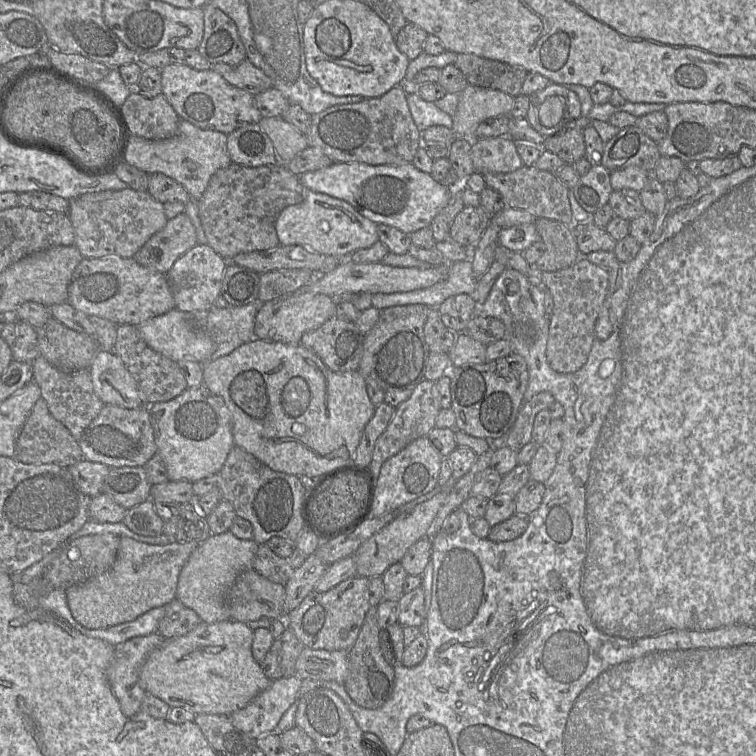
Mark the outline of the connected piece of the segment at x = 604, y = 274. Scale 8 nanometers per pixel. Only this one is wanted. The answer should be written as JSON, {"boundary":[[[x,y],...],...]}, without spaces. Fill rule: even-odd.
{"boundary":[[[581,256],[572,266],[542,272],[540,278],[553,298],[546,347],[547,362],[558,373],[574,373],[586,363],[591,351],[595,324],[609,286],[609,273]]]}

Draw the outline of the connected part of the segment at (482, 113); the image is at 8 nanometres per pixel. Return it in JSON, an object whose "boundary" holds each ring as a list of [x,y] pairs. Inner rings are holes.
{"boundary":[[[467,85],[459,93],[459,101],[452,116],[456,137],[474,139],[478,125],[491,117],[508,116],[514,98],[499,90]]]}

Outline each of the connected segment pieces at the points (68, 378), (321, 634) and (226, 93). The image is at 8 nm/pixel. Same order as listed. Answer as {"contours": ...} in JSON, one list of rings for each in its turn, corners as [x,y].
{"contours":[[[[39,355],[32,363],[33,380],[41,390],[52,416],[61,422],[78,440],[90,423],[98,416],[105,404],[96,395],[89,369],[63,372]]],[[[354,576],[326,592],[311,592],[297,608],[282,617],[287,628],[294,632],[304,647],[312,650],[350,650],[370,607],[367,592],[368,581],[368,578]]],[[[169,64],[161,69],[162,95],[182,120],[203,130],[226,135],[236,129],[258,124],[262,115],[255,106],[254,96],[229,84],[212,69],[196,70],[186,64]]]]}

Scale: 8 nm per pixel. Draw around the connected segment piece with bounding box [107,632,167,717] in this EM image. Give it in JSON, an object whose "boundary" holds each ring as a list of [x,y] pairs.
{"boundary":[[[156,632],[132,638],[115,646],[107,677],[125,716],[132,717],[140,711],[146,693],[139,681],[140,669],[149,654],[166,640]]]}

